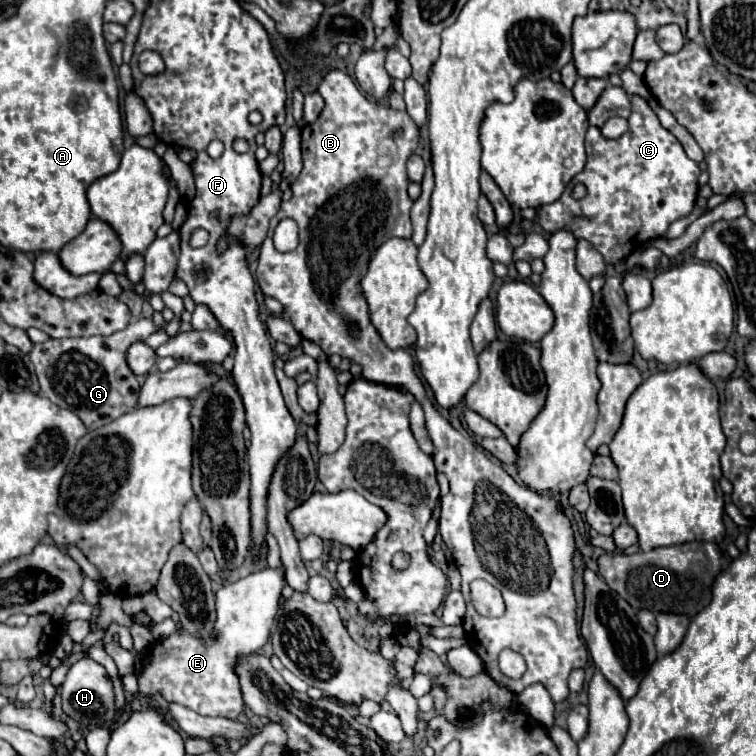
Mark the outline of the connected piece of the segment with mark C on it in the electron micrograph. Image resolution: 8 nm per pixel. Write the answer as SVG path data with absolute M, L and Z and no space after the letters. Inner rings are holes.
M632 94L630 104L632 104L632 114L628 118L630 126L628 132L616 140L608 140L600 134L600 128L590 126L586 132L588 162L584 170L578 176L574 176L574 180L570 180L558 202L544 204L538 208L538 222L548 234L554 234L558 230L568 230L576 238L592 242L592 246L604 256L606 264L616 264L620 260L626 260L644 242L660 238L672 222L688 216L694 210L698 196L698 174L700 174L698 164L690 160L682 150L680 142L666 128L660 126L656 114L650 110L644 98ZM576 184L586 186L586 196L580 200L572 198L572 190Z

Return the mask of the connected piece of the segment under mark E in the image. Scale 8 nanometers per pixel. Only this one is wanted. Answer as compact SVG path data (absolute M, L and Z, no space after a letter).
M264 568L222 586L216 592L218 616L214 622L214 634L210 638L188 634L178 622L174 634L154 642L148 650L146 664L138 674L138 692L144 696L160 694L164 700L182 704L202 716L236 720L244 710L236 664L240 658L254 654L266 644L284 584L286 580L280 568Z

